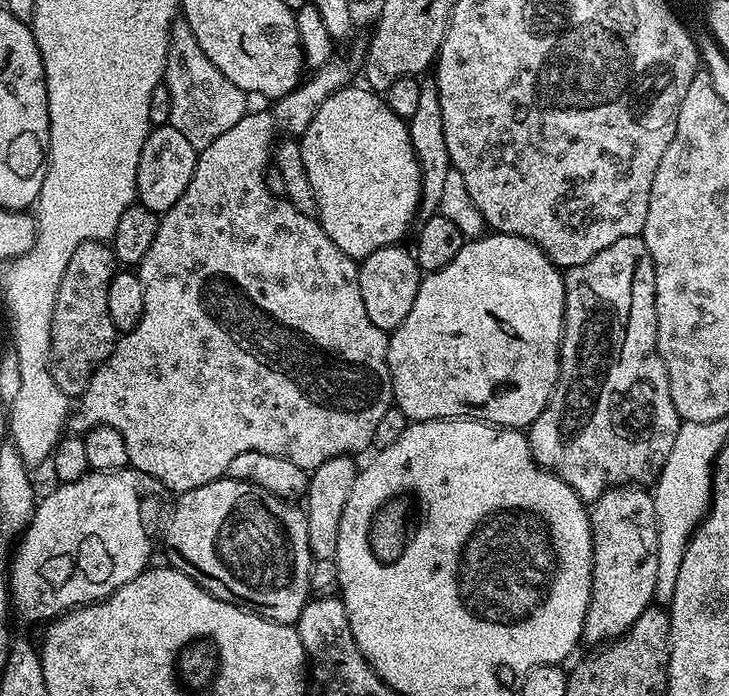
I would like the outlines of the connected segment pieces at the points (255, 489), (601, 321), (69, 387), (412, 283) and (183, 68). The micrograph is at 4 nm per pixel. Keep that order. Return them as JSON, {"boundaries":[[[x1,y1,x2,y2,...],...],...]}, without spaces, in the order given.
{"boundaries":[[[227,478,215,480,206,486,198,486,189,492,179,493,175,497,175,500,176,505,173,508,171,505,170,515,167,517,166,527,162,532,162,544,164,540,164,548,168,551,167,563,171,567,178,569,182,574,186,574,198,586,205,588,211,596,217,596,219,600,224,600,228,604,236,604,239,608,254,612,257,616,266,618,270,622,295,625,298,614,302,614,302,606,308,604,310,593,313,591,311,588,314,561,310,554,310,536,306,534,305,509,297,506,295,503,280,499,280,497,275,496,270,490,266,490,257,484,251,484,245,480,230,480]],[[640,236,618,238,614,246,606,246,606,250,594,254,590,262,582,262,582,266,574,266,563,273,564,278,564,329,560,339,560,365,558,378,554,382,554,390,546,402,546,408,538,418,534,418,532,427,527,429,528,446,532,457,539,462,541,468,554,473,566,486,570,486,585,502,597,500,608,488,618,488,622,484,648,486,660,475,666,458,670,458,670,449,674,446,674,438,678,438,678,430,682,423,678,410,674,410,674,398,670,398,670,382,666,374,666,366,656,349,656,307,654,306,654,262,650,258,650,250,646,250]],[[103,240,82,242,78,250,74,250,70,263,66,265,66,274,62,274,62,286,58,286,58,298,54,302,52,315,52,345,50,346,50,370,54,382,58,382,58,390,62,390,69,398,79,398,90,386,90,378,105,362,114,350,118,333,114,322,110,322,110,310,106,306,106,294,110,290,110,282,118,271,118,261,111,247]],[[400,244,382,246,382,250,374,250,374,254,359,261,358,290,362,290,362,302,366,306,366,318,378,326,378,330,392,333,406,314,410,314,410,306,414,306,414,298,418,298,418,286,422,273,415,255,408,252]],[[178,18,171,26,163,83,170,90,169,123,199,152,230,130,248,111,248,94,230,81,202,51,189,24]]]}

